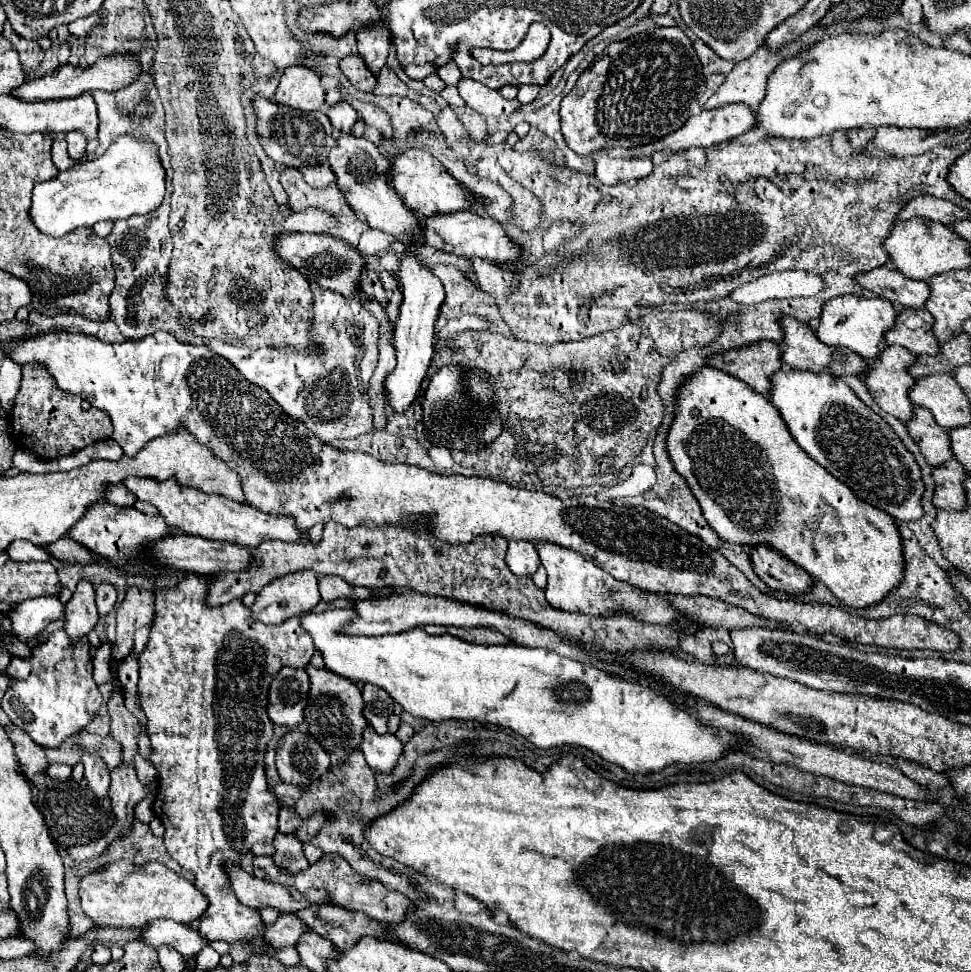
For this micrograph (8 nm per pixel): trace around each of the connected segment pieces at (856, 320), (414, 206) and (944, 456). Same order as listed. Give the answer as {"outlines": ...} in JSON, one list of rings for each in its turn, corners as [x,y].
{"outlines":[[[[837,296],[831,298],[823,304],[821,316],[819,316],[819,328],[817,328],[817,336],[821,338],[823,344],[829,346],[845,346],[849,350],[853,350],[855,354],[859,354],[865,360],[873,360],[879,356],[883,346],[883,334],[893,328],[897,310],[893,308],[893,304],[889,304],[889,300],[877,298],[877,296]]],[[[411,148],[405,150],[403,154],[397,154],[387,172],[387,180],[401,196],[405,206],[423,216],[433,216],[437,212],[445,214],[445,212],[467,210],[469,198],[475,198],[475,194],[471,194],[463,184],[459,184],[437,158],[433,158],[427,150],[421,148]]],[[[915,406],[913,416],[909,422],[905,422],[909,436],[917,442],[921,454],[931,466],[939,466],[953,458],[951,446],[949,446],[949,432],[941,428],[933,414],[927,412],[927,408]]]]}

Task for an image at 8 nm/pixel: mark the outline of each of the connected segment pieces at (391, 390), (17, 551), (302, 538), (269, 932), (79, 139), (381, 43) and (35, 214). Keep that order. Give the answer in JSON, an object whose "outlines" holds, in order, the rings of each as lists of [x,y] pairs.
{"outlines":[[[[407,258],[401,262],[399,280],[403,284],[403,304],[399,310],[399,320],[395,326],[395,348],[397,348],[397,366],[385,380],[385,396],[387,402],[403,412],[417,396],[421,382],[427,374],[433,356],[433,340],[435,340],[435,320],[439,314],[439,306],[443,304],[443,284],[427,266],[421,266],[417,260]]],[[[15,540],[15,542],[7,548],[7,554],[9,554],[9,558],[11,558],[11,560],[19,560],[19,562],[31,562],[31,560],[51,562],[57,570],[61,570],[61,568],[67,568],[67,566],[69,566],[69,564],[65,564],[65,562],[61,562],[61,560],[57,560],[57,558],[49,556],[49,552],[47,552],[45,548],[35,546],[35,544],[27,542],[27,540]]],[[[129,476],[125,480],[125,486],[145,502],[151,502],[157,506],[159,514],[167,520],[169,526],[181,530],[183,534],[201,536],[209,540],[223,540],[233,542],[247,548],[257,548],[261,542],[267,540],[283,540],[283,542],[309,542],[309,536],[301,530],[297,530],[295,520],[289,516],[271,516],[257,508],[251,508],[249,504],[239,504],[235,500],[225,500],[225,496],[219,494],[205,494],[197,492],[191,486],[181,488],[175,478],[169,478],[165,482],[157,482],[153,478],[137,478]]],[[[281,914],[273,926],[265,928],[265,938],[277,948],[285,948],[295,946],[305,932],[309,932],[309,926],[305,926],[305,922],[299,916]]],[[[69,132],[67,134],[67,146],[69,146],[69,156],[73,160],[79,160],[85,152],[87,140],[85,140],[85,136],[81,136],[81,132]]],[[[375,24],[371,28],[359,28],[359,32],[357,32],[359,56],[363,58],[363,62],[375,76],[385,66],[389,44],[391,44],[389,32],[385,28],[381,28],[379,24]]],[[[121,134],[103,156],[81,162],[57,178],[33,188],[31,220],[47,236],[65,236],[73,228],[93,226],[101,220],[119,220],[153,212],[161,206],[165,194],[165,168],[157,146],[147,138]]]]}

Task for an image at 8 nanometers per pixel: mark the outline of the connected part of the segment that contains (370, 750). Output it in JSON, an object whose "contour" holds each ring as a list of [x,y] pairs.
{"contour":[[[367,728],[363,732],[363,744],[361,752],[367,758],[367,764],[373,770],[379,770],[383,774],[391,774],[391,770],[397,766],[397,760],[403,752],[403,744],[397,740],[395,734],[383,734],[379,736],[373,728]]]}

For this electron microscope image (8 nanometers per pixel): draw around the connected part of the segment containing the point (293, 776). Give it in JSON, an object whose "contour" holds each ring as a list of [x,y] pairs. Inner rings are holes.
{"contour":[[[289,730],[275,748],[275,766],[281,782],[309,786],[329,772],[329,754],[309,732]]]}

